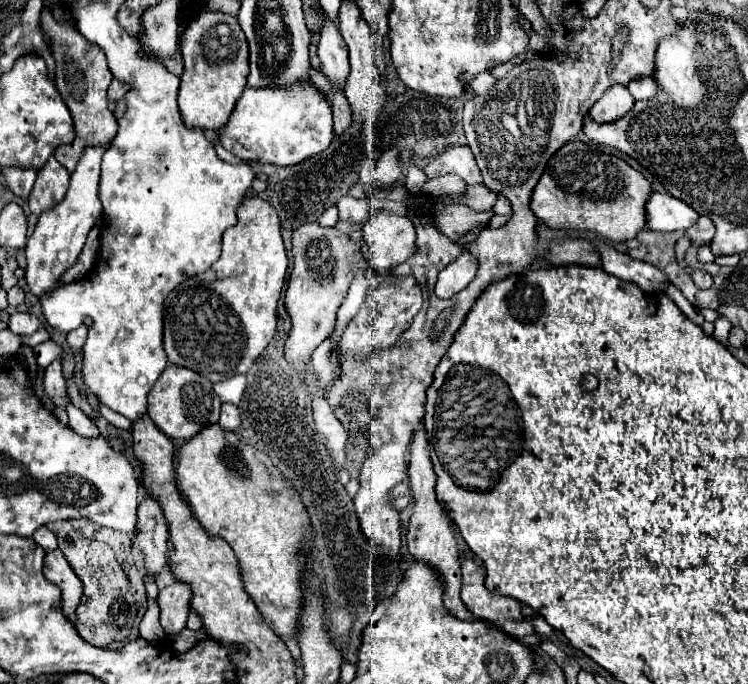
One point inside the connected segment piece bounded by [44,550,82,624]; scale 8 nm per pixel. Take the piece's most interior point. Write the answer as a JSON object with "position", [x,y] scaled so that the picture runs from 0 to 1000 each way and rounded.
{"position":[75,832]}

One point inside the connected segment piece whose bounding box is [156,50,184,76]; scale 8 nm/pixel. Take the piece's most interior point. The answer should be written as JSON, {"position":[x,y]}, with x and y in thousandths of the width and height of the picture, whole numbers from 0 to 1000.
{"position":[234,95]}

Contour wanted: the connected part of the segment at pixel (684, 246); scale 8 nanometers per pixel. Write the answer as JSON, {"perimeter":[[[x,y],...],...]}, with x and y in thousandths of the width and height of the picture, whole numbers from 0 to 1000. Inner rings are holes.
{"perimeter":[[[914,345],[914,348],[909,348],[909,351],[906,351],[906,357],[902,358],[904,379],[908,387],[914,393],[918,390],[918,386],[914,382],[914,374],[918,364],[922,363],[922,357],[925,357],[925,354],[922,354],[922,348],[920,348],[920,345]]]}

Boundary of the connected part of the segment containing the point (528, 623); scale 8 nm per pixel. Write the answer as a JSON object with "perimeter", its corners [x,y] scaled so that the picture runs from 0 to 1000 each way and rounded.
{"perimeter":[[[698,906],[698,909],[676,909],[671,915],[671,921],[687,933],[701,933],[701,930],[709,930],[714,927],[714,915],[711,915],[711,906]]]}

